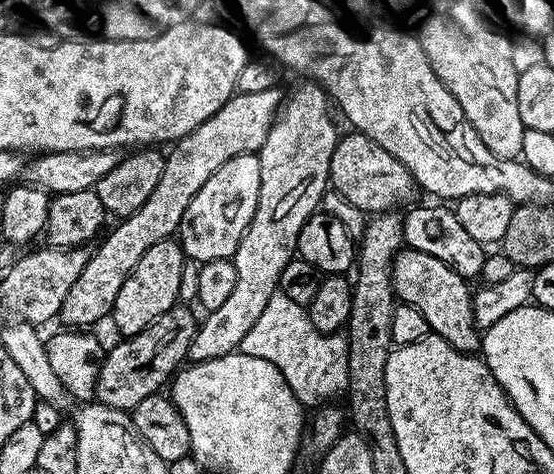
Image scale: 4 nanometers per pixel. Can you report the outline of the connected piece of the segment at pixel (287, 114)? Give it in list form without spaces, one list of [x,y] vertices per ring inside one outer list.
[[[301,80],[282,105],[277,119],[273,121],[271,132],[259,152],[261,159],[261,183],[259,184],[259,204],[255,208],[255,216],[251,216],[251,224],[247,232],[243,232],[243,240],[239,240],[239,248],[233,254],[231,261],[235,264],[235,288],[231,291],[230,298],[220,308],[208,311],[200,319],[195,336],[189,345],[190,363],[206,362],[207,360],[219,360],[219,356],[227,356],[240,351],[243,336],[251,332],[255,320],[267,308],[267,300],[271,300],[273,294],[278,293],[283,268],[297,254],[297,241],[303,224],[312,214],[318,213],[323,199],[330,185],[329,169],[331,168],[331,156],[337,147],[339,131],[329,115],[331,99],[316,82]]]

